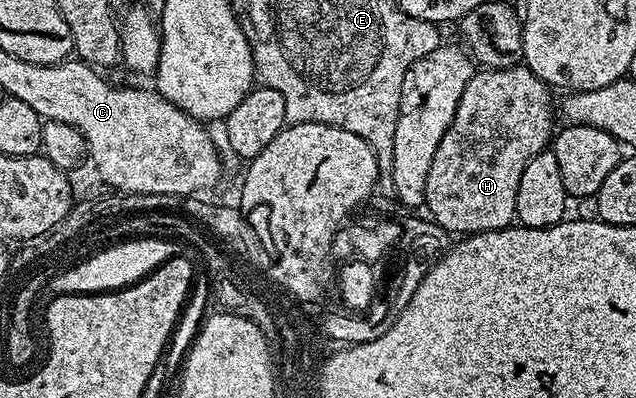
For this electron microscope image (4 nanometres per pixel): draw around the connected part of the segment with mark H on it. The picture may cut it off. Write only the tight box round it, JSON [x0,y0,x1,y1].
[424,66,556,234]

